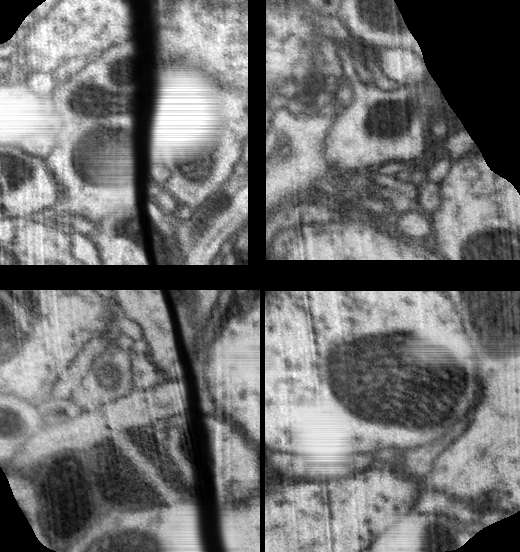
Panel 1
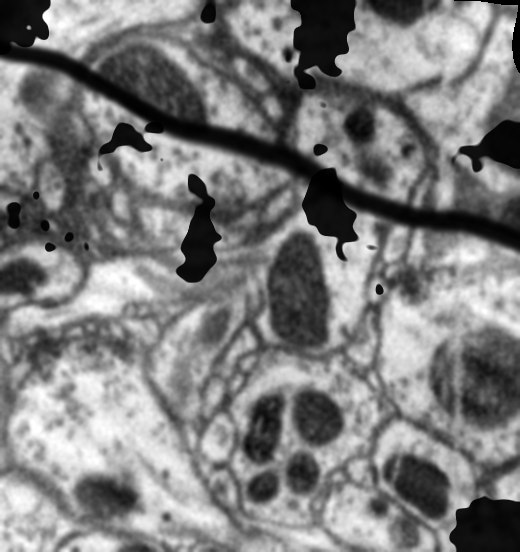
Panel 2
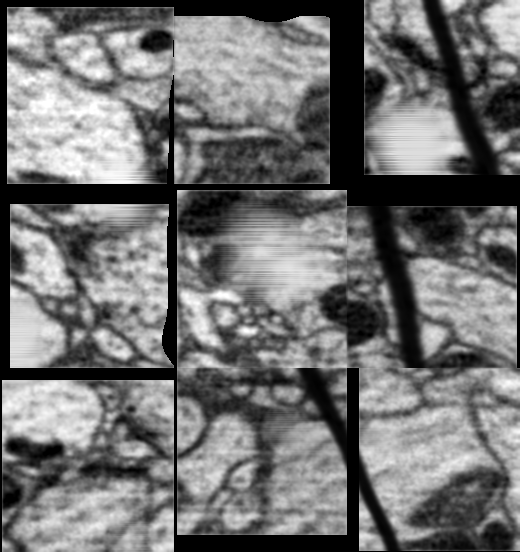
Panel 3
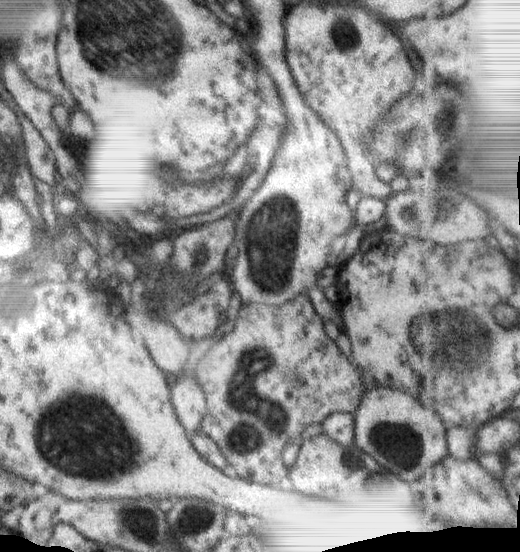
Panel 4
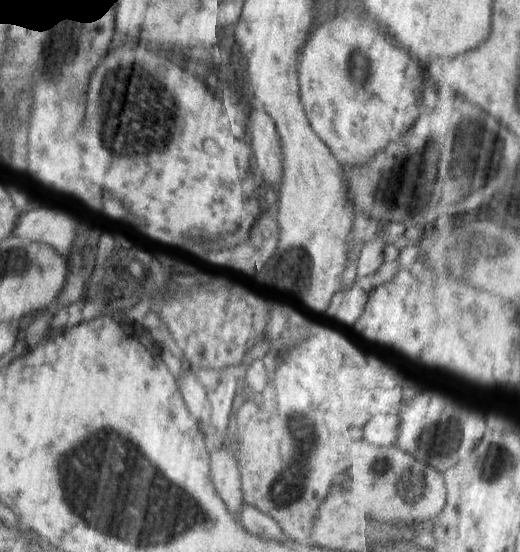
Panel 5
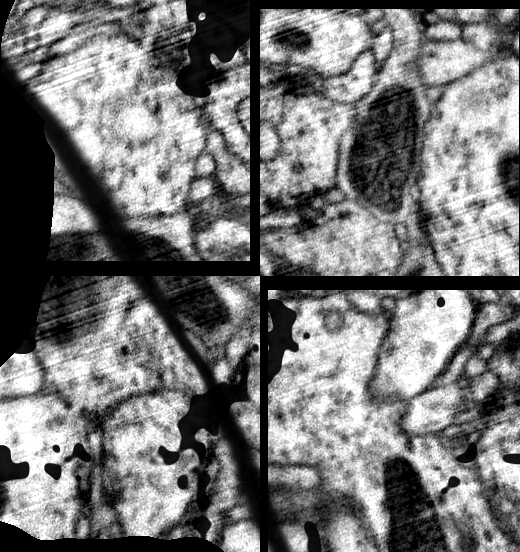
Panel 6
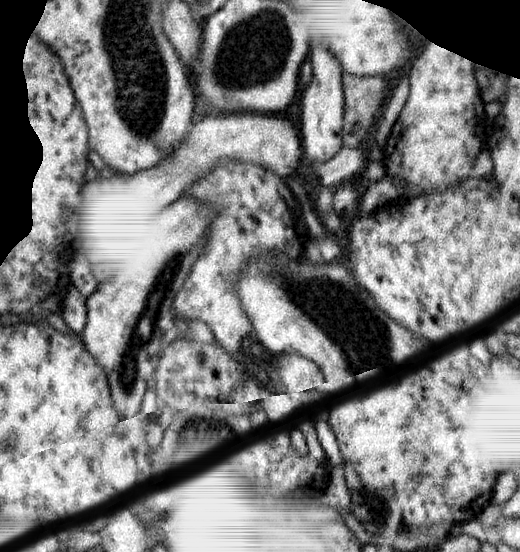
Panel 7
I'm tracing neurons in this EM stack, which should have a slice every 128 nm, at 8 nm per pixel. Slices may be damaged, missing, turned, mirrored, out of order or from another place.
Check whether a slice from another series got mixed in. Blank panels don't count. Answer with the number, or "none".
3

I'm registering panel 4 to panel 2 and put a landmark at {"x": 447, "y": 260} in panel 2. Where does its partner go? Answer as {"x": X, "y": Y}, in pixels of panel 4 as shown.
{"x": 416, "y": 234}

